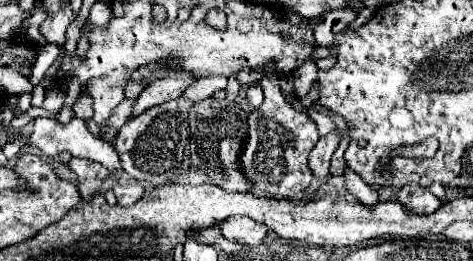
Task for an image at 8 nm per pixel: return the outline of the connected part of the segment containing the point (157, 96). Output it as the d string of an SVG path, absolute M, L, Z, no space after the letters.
M176 69L170 77L164 79L156 79L152 81L138 97L138 103L134 105L134 117L140 115L144 109L152 107L152 105L160 105L166 103L170 99L176 99L184 93L184 89L188 89L196 79L192 79L192 75L188 75L188 71L180 71Z

